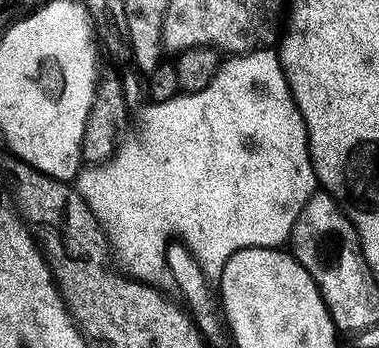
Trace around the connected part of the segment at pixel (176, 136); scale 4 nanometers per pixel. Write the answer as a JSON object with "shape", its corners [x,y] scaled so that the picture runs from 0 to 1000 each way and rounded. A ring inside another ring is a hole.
{"shape":[[[683,138],[668,149],[604,158],[583,181],[575,213],[565,213],[565,236],[554,236],[544,259],[462,273],[446,287],[422,287],[414,299],[385,302],[383,296],[367,313],[372,316],[369,371],[359,382],[351,376],[306,428],[311,443],[354,443],[354,615],[385,615],[385,661],[317,661],[311,767],[327,790],[348,796],[351,805],[372,805],[377,816],[404,822],[430,819],[433,799],[438,805],[446,790],[441,730],[456,684],[472,684],[496,704],[496,716],[507,721],[512,741],[551,799],[578,799],[591,756],[612,730],[633,718],[646,718],[652,710],[702,710],[710,718],[726,718],[736,701],[757,704],[770,687],[776,638],[786,638],[786,615],[797,615],[797,592],[807,592],[807,580],[818,580],[823,560],[839,549],[839,520],[813,428],[813,376],[797,328],[776,293],[765,247],[755,236],[755,213],[739,187],[736,158],[718,138]]]}

